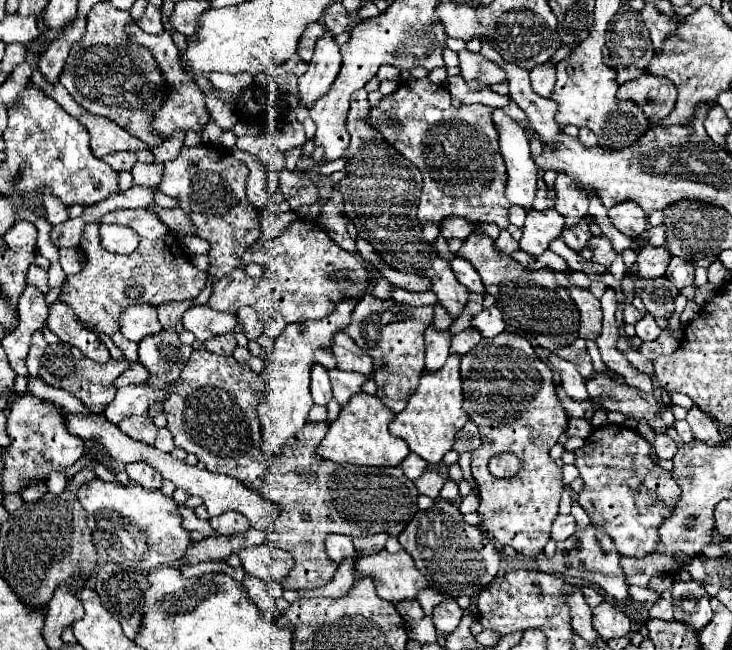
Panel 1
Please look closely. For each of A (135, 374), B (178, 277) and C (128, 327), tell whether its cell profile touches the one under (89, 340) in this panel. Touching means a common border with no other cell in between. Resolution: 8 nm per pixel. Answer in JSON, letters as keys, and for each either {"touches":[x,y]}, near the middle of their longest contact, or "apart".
{"A":"apart","B":{"touches":[70,307]},"C":"apart"}

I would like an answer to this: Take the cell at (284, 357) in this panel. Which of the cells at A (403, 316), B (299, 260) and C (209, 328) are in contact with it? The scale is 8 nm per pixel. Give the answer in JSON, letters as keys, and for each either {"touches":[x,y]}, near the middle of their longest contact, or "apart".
{"A":{"touches":[350,314]},"B":{"touches":[315,319]},"C":"apart"}

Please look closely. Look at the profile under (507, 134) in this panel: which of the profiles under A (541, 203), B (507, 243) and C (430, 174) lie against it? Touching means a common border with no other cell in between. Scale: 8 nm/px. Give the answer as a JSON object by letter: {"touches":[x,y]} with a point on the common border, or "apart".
{"A":{"touches":[535,191]},"B":"apart","C":{"touches":[501,155]}}

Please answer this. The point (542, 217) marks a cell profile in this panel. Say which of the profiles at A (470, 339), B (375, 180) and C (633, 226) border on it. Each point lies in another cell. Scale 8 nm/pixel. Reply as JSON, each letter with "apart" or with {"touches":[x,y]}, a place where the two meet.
{"A":"apart","B":"apart","C":"apart"}

